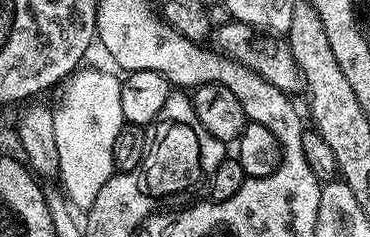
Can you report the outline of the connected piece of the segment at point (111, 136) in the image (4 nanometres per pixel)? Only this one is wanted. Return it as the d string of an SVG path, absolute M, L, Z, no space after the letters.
M79 67L66 77L61 89L62 97L54 108L61 191L78 210L90 208L92 202L96 202L96 194L100 194L100 186L104 186L104 182L114 175L112 146L124 123L124 110L120 106L122 80L110 72L86 67Z

